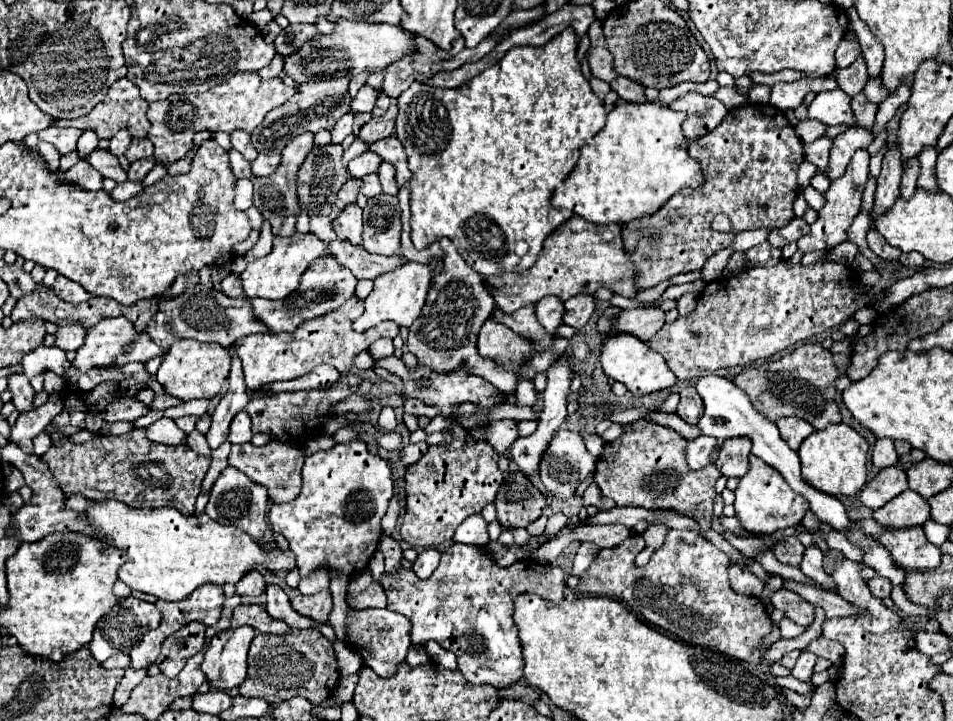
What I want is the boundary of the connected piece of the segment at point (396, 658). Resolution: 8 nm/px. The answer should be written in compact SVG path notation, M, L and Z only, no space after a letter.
M362 610L354 612L348 620L348 636L352 646L362 656L364 666L370 666L380 676L392 676L396 666L406 658L410 646L410 620L398 612L390 610Z

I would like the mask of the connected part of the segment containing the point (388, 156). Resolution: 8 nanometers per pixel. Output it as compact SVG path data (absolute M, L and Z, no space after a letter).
M392 134L388 138L382 138L378 142L370 144L370 150L376 152L382 160L390 162L396 168L396 180L402 186L404 182L410 180L410 168L408 168L408 158L406 158L406 150L402 150L402 144L398 142L398 138Z

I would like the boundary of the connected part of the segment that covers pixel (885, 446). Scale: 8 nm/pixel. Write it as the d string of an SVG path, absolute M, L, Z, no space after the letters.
M880 438L876 440L876 446L872 450L872 462L876 468L888 468L898 462L898 454L894 450L894 440Z

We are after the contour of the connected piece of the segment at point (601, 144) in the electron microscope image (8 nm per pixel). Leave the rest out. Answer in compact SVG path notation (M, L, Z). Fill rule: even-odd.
M624 102L616 104L606 118L606 126L584 144L578 164L566 176L564 184L558 186L552 194L552 204L558 208L568 208L580 218L594 224L612 224L612 222L630 222L642 218L644 214L654 214L672 194L680 188L690 186L698 188L702 184L702 172L694 158L686 150L686 136L682 134L680 124L686 120L686 114L670 110L654 102L634 104Z

